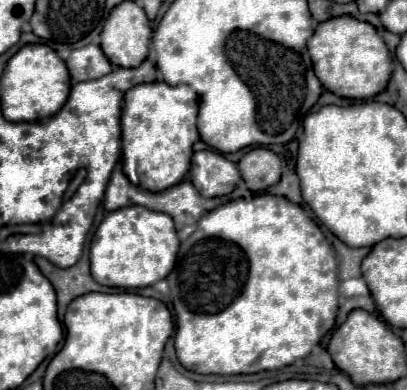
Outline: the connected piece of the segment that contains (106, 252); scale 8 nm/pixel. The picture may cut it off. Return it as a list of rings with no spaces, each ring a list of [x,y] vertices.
[[[126,206],[110,212],[90,244],[92,278],[104,286],[116,288],[144,288],[170,274],[176,264],[178,236],[170,216],[154,212],[144,206]]]

